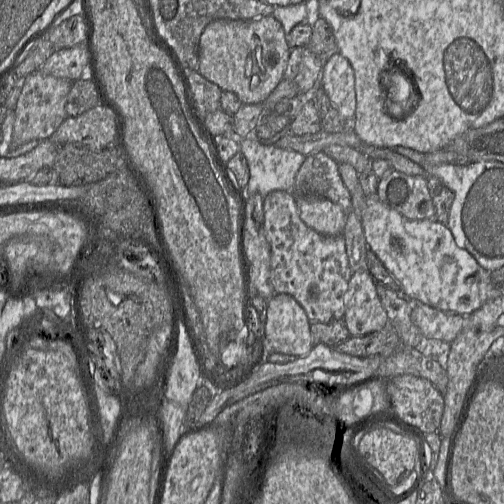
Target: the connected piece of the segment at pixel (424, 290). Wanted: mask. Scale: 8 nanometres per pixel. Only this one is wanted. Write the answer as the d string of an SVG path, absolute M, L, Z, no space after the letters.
M366 196L360 220L369 248L400 282L410 301L468 316L499 295L491 272L460 248L448 226L436 219L410 220L384 205L377 196Z

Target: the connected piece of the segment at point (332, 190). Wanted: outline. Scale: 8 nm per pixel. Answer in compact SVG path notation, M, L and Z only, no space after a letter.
M322 151L306 156L297 172L292 192L296 196L329 199L339 205L345 212L353 210L351 196L340 176L338 163Z

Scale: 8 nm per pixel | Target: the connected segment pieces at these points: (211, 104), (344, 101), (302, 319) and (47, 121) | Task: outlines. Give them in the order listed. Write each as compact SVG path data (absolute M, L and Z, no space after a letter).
M185 69L185 75L198 114L204 118L207 114L219 110L222 90L196 70Z
M339 52L323 63L319 86L351 126L356 110L355 76L349 61Z
M274 294L267 302L265 339L279 353L304 357L314 341L311 322L297 300L289 294Z
M37 71L21 80L21 94L15 107L13 141L23 145L32 140L47 140L67 118L65 106L72 82Z

